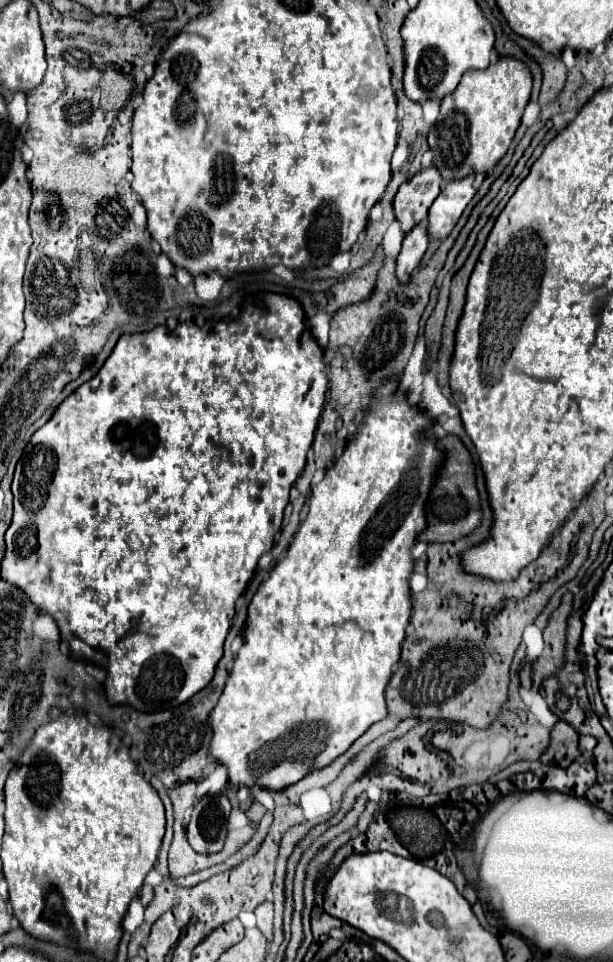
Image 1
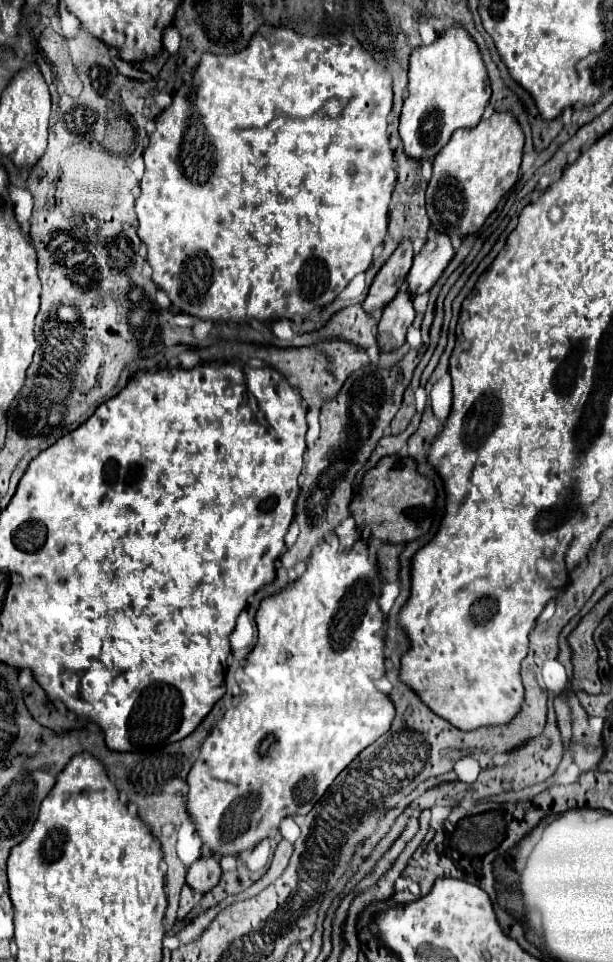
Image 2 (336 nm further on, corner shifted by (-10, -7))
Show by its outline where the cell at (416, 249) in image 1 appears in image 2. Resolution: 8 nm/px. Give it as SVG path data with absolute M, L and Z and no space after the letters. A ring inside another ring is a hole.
M399 290L397 296L383 310L383 318L379 320L377 344L383 350L399 348L405 342L405 334L413 318L415 318L415 308L411 292Z

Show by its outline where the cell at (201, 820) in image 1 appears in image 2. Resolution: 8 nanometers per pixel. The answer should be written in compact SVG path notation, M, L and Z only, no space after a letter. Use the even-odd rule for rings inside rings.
M213 852L195 860L187 870L187 884L197 892L209 892L221 878L221 866Z

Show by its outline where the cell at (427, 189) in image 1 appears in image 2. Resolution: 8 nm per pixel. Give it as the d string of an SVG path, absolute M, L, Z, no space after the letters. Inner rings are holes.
M403 240L391 254L391 258L385 262L385 266L377 272L369 288L369 294L363 302L363 308L367 312L373 312L375 308L385 308L385 304L401 290L407 272L411 268L411 260L413 260L413 242Z

